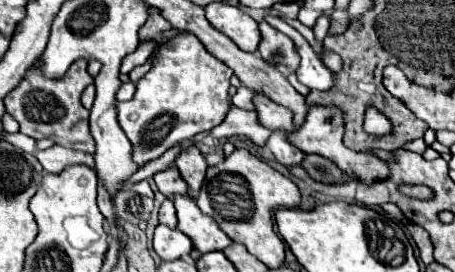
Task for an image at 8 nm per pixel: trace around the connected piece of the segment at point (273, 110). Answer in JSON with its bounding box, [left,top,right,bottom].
[254,94,294,132]

